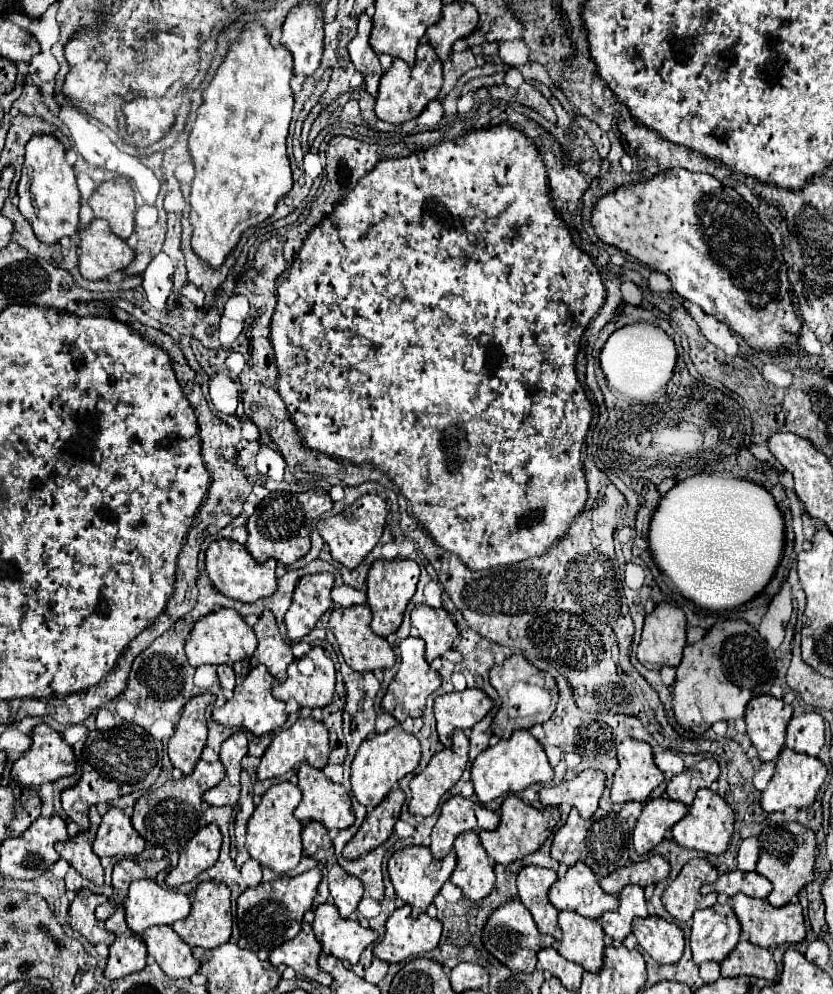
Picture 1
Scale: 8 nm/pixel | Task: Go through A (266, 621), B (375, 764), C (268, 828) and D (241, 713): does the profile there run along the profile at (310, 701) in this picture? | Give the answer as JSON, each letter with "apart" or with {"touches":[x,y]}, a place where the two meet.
{"A":{"touches":[286,672]},"B":"apart","C":"apart","D":{"touches":[274,695]}}

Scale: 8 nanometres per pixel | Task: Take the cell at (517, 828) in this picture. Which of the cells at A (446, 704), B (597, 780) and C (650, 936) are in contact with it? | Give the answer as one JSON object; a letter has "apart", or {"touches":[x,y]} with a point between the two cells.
{"A":"apart","B":{"touches":[549,807]},"C":"apart"}

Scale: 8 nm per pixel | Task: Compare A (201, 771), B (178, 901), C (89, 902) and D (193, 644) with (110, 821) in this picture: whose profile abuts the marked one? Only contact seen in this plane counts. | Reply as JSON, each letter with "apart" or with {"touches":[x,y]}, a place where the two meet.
{"A":{"touches":[138,832]},"B":"apart","C":"apart","D":"apart"}

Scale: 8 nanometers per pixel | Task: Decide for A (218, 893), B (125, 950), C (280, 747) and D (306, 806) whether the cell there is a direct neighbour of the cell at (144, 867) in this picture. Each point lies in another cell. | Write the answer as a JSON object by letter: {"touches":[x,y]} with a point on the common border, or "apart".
{"A":"apart","B":{"touches":[113,912]},"C":"apart","D":"apart"}

